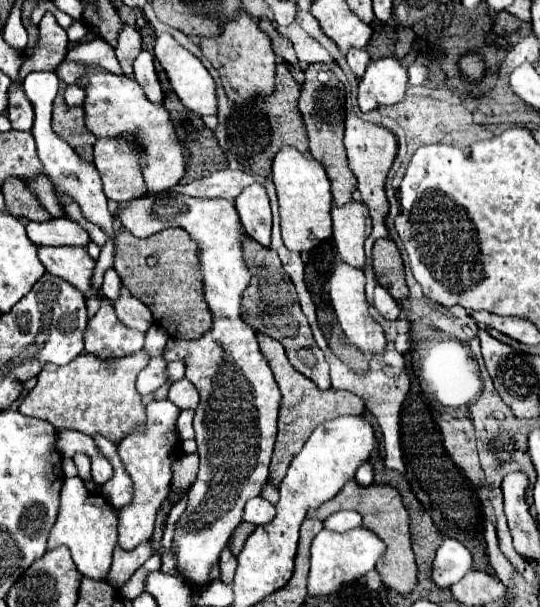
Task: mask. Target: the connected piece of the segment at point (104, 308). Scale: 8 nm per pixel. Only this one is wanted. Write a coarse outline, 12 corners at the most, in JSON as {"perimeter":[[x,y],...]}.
{"perimeter":[[101,302],[85,330],[85,352],[121,358],[143,348],[145,334],[123,326]]}

